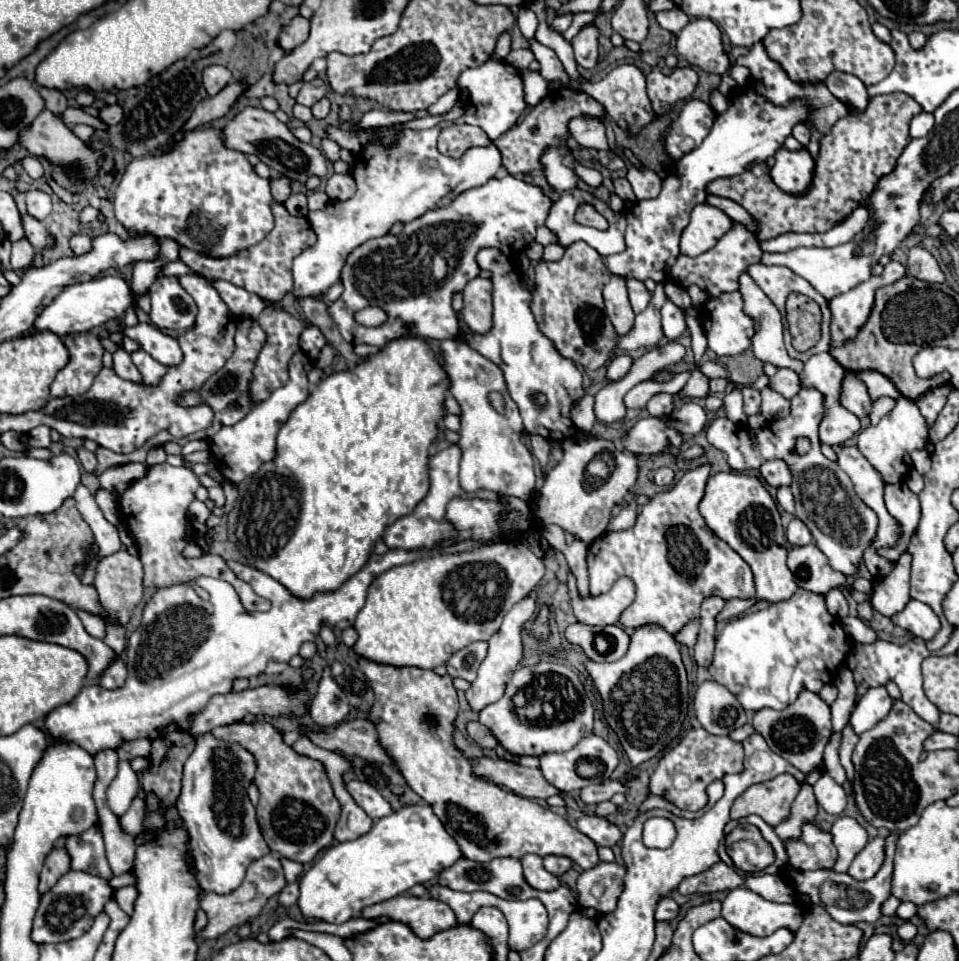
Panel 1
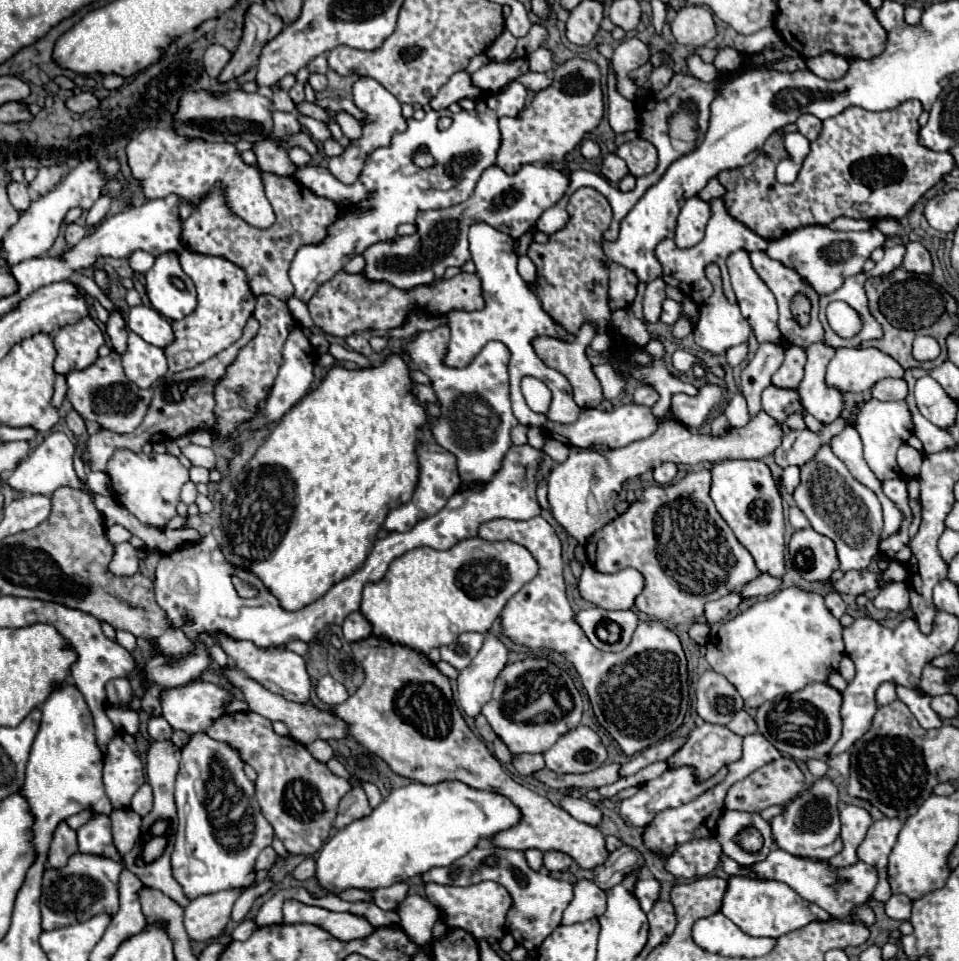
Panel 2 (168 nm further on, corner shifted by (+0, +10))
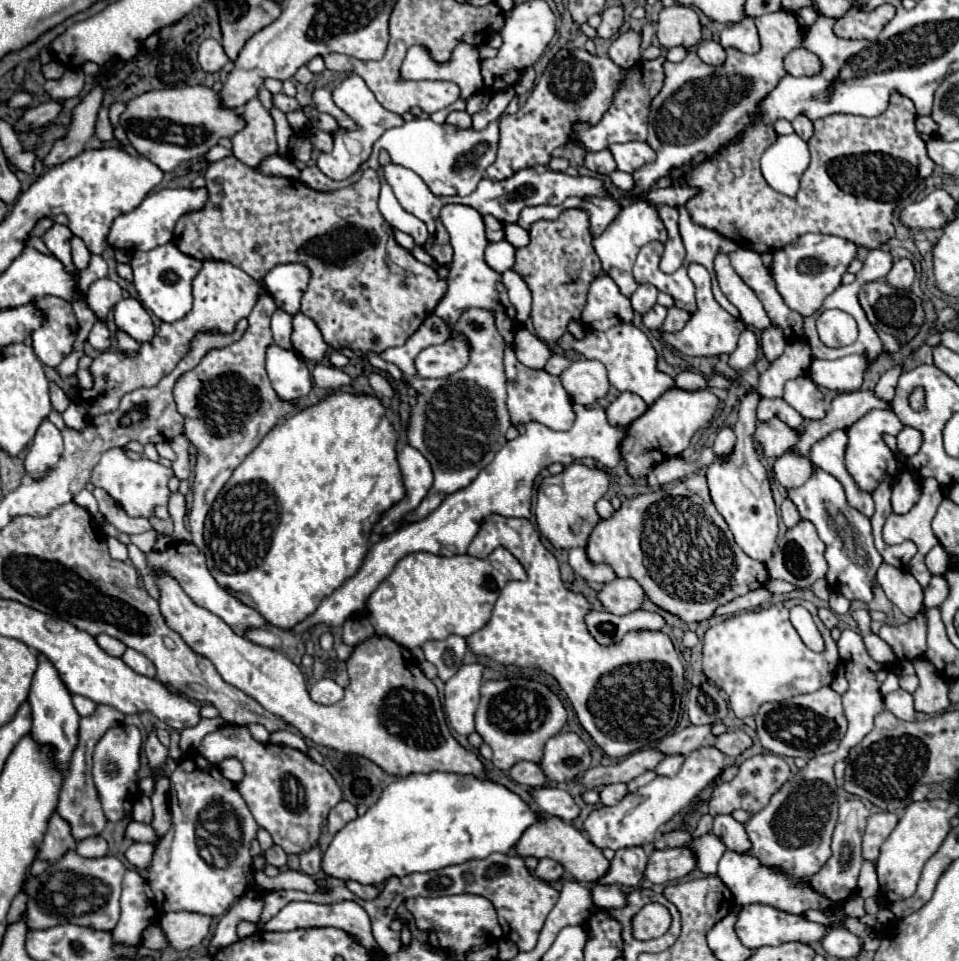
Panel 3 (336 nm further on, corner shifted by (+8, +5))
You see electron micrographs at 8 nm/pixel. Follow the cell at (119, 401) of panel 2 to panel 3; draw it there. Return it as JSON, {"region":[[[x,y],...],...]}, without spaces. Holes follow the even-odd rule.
{"region":[[[202,261],[198,275],[192,281],[194,307],[192,311],[174,323],[162,323],[156,331],[156,337],[150,343],[142,343],[138,357],[126,357],[122,353],[104,351],[90,365],[90,373],[94,379],[92,389],[80,389],[76,401],[86,409],[88,419],[96,415],[106,415],[118,409],[120,399],[140,387],[154,387],[164,375],[168,375],[190,351],[192,339],[198,333],[222,333],[228,335],[234,331],[236,323],[250,315],[256,299],[260,295],[258,283],[246,275],[242,269],[234,267],[226,261]]]}

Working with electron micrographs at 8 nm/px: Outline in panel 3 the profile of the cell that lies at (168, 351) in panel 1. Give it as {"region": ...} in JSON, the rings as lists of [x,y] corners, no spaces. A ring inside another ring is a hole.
{"region":[[[132,297],[122,299],[114,307],[114,319],[116,319],[118,329],[128,333],[138,343],[148,343],[156,335],[156,329],[154,329],[154,323],[152,323],[150,315],[140,305],[140,301],[136,301]]]}

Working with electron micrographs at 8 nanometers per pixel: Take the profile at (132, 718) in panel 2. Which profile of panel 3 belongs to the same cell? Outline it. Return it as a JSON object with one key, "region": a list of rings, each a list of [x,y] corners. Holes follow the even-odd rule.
{"region":[[[72,695],[72,701],[74,701],[76,711],[78,711],[82,717],[86,717],[86,715],[92,713],[92,701],[90,701],[90,699],[80,697],[80,695]]]}

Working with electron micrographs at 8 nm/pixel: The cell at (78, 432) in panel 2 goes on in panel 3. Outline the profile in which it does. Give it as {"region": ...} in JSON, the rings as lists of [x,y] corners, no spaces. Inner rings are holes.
{"region":[[[50,383],[50,399],[52,399],[54,411],[58,411],[58,413],[64,413],[68,409],[68,405],[70,405],[68,395],[56,383]]]}

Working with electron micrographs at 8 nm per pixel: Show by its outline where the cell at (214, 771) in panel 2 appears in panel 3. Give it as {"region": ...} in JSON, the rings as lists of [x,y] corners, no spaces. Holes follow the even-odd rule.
{"region":[[[190,753],[186,755],[174,769],[174,773],[170,775],[170,813],[172,813],[172,819],[174,819],[174,825],[172,825],[172,843],[170,843],[170,833],[162,839],[158,851],[154,853],[154,863],[150,865],[150,871],[148,871],[148,883],[154,891],[154,897],[156,897],[156,905],[160,907],[160,911],[168,913],[168,911],[198,911],[198,913],[204,913],[204,915],[212,915],[212,917],[218,917],[218,915],[224,915],[232,903],[236,903],[252,885],[254,885],[254,865],[252,865],[252,855],[250,855],[250,843],[256,839],[256,833],[258,833],[258,823],[254,821],[246,801],[242,799],[242,795],[238,793],[238,787],[236,783],[228,783],[220,771],[208,763],[200,753]]]}

